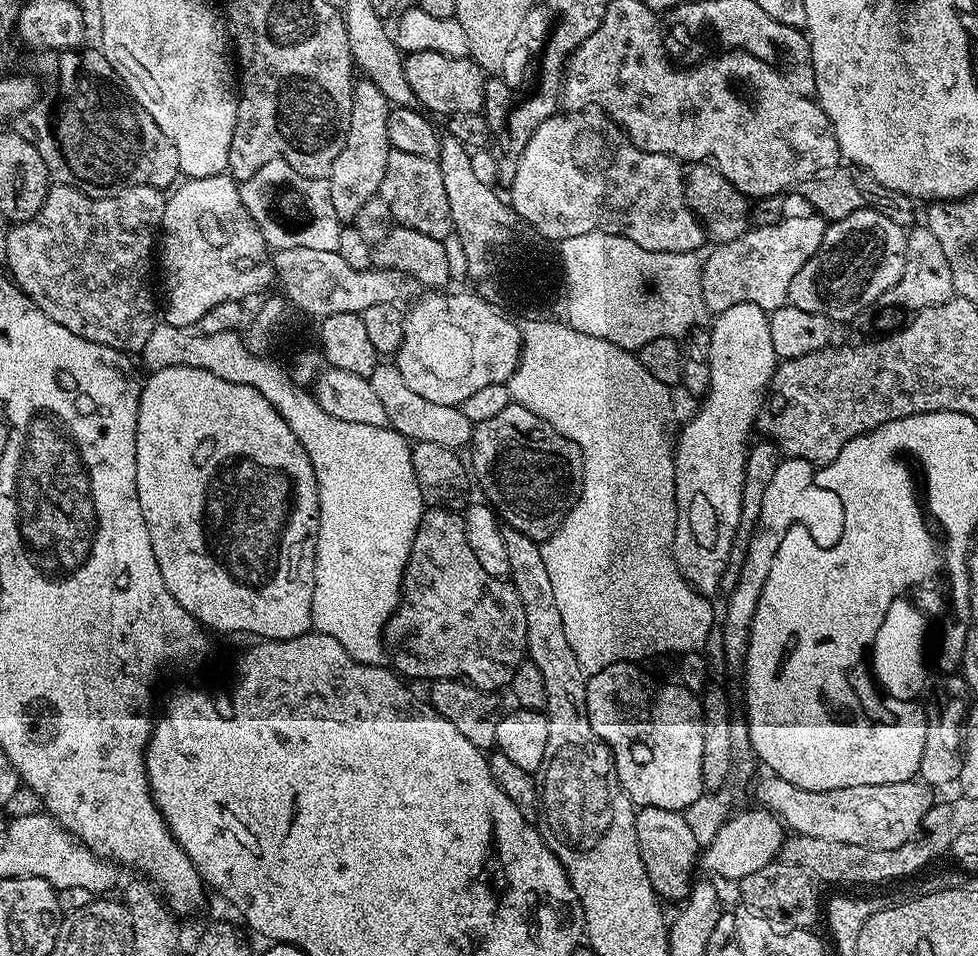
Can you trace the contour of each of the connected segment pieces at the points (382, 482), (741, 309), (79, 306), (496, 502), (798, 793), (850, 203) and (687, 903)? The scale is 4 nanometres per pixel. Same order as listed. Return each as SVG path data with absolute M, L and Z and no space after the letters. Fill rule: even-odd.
M318 407L294 410L287 418L290 418L290 430L294 430L298 442L302 442L310 458L320 495L312 628L322 634L330 634L330 638L338 638L338 642L342 642L344 649L358 662L380 664L386 656L382 643L384 628L400 605L404 568L408 565L414 534L426 511L418 478L414 478L409 441L390 426L362 426L362 422L342 422Z
M739 304L730 306L730 310L719 313L716 320L710 324L712 337L710 338L710 354L708 355L708 365L710 366L710 386L708 393L699 401L700 409L689 418L684 424L684 429L680 432L680 437L674 440L674 457L676 466L676 504L677 504L677 522L676 537L672 547L672 556L676 564L680 567L680 573L688 580L688 585L695 588L701 594L713 594L719 588L722 588L724 574L728 570L728 559L732 553L732 544L736 541L736 531L740 525L740 507L742 506L742 486L744 485L744 467L750 447L748 435L751 434L752 428L757 427L758 417L762 405L766 400L768 385L772 382L772 376L776 373L778 357L774 354L774 342L770 342L770 326L768 325L769 313L762 311L757 304Z
M53 183L46 194L46 202L42 202L42 210L38 210L34 218L21 224L12 224L8 228L6 250L2 257L3 263L8 263L6 268L16 287L21 288L47 316L54 318L58 326L66 326L66 330L70 330L74 338L79 338L81 341L98 342L102 346L116 348L125 354L139 354L146 346L146 338L150 338L150 334L156 329L158 323L158 296L157 293L156 296L152 293L152 280L148 275L152 272L152 247L155 244L157 247L158 244L165 199L165 193L154 186L130 186L119 189L115 194L87 196L76 188Z
M510 403L494 418L477 423L470 451L470 472L475 483L477 480L484 491L483 499L507 527L518 530L526 534L526 538L537 542L548 540L550 534L554 534L554 530L560 527L583 488L583 458L578 446L558 434L558 430L554 430L550 422L538 418L538 414L530 414L530 410L517 404Z
M771 774L756 786L755 800L773 812L797 835L845 842L872 850L892 850L910 841L922 828L924 816L934 803L933 792L923 781L907 780L877 786L846 786L835 790L802 790Z
M837 165L829 173L803 180L800 185L797 185L796 190L812 207L809 209L812 209L829 223L846 218L847 214L852 214L856 210L866 208L883 212L886 218L890 218L892 222L904 229L909 229L917 223L914 208L916 206L912 198L900 193L892 193L891 189L882 186L877 179L859 165Z
M641 807L636 814L636 833L642 866L646 866L646 874L650 874L657 897L669 909L672 907L678 912L691 913L696 907L702 883L701 873L692 872L698 868L702 845L690 830L686 816L674 809Z

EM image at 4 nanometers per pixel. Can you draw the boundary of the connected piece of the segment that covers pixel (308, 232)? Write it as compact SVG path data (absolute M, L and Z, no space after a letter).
M276 157L262 166L253 178L241 181L240 197L248 216L258 226L265 244L278 249L312 249L336 252L342 222L331 205L326 178L310 179Z

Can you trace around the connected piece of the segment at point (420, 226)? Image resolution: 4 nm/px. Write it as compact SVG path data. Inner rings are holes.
M393 150L388 155L388 169L386 178L382 178L380 196L390 206L392 219L399 227L418 230L418 234L430 234L430 238L443 241L453 235L450 202L446 198L446 186L442 186L442 170L437 161Z

